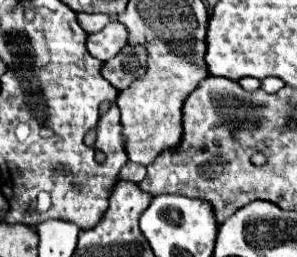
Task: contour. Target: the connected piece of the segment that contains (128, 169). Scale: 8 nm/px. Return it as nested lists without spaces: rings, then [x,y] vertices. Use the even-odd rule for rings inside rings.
[[[127,163],[121,169],[121,179],[133,181],[133,183],[141,183],[141,179],[145,179],[145,167],[137,165],[137,163]]]

